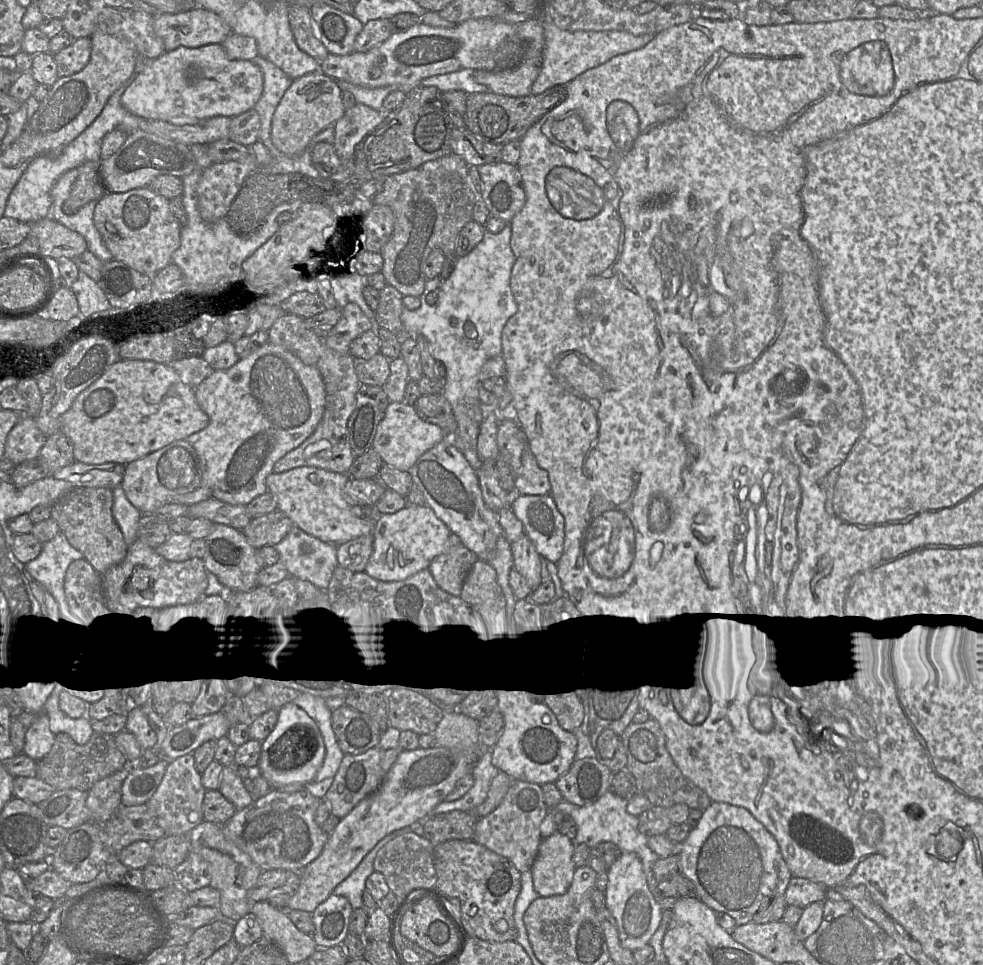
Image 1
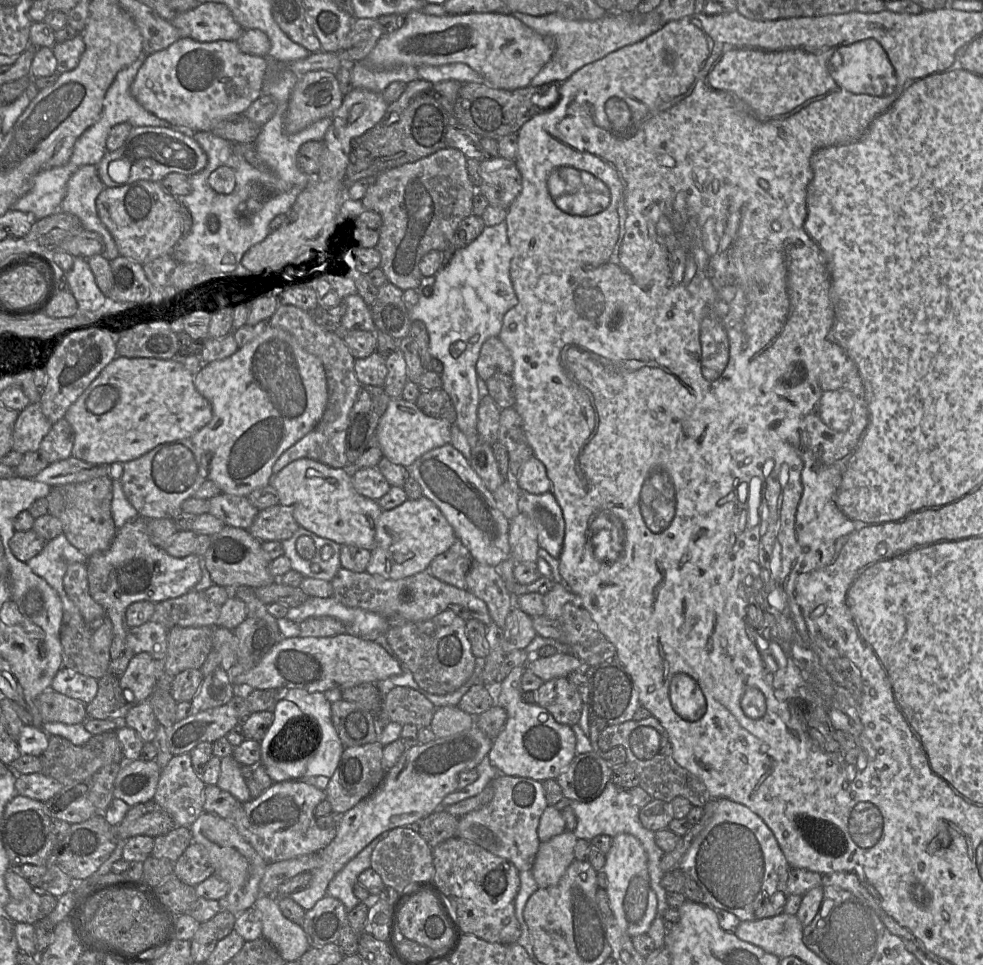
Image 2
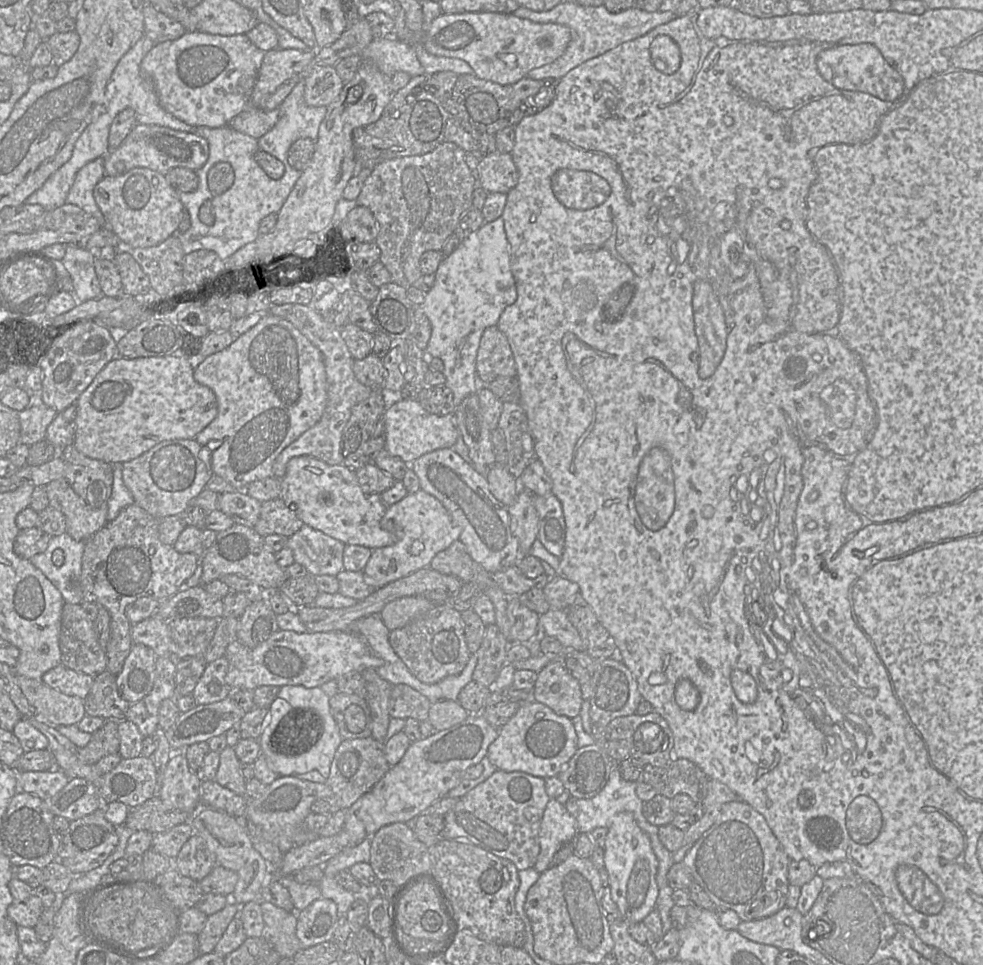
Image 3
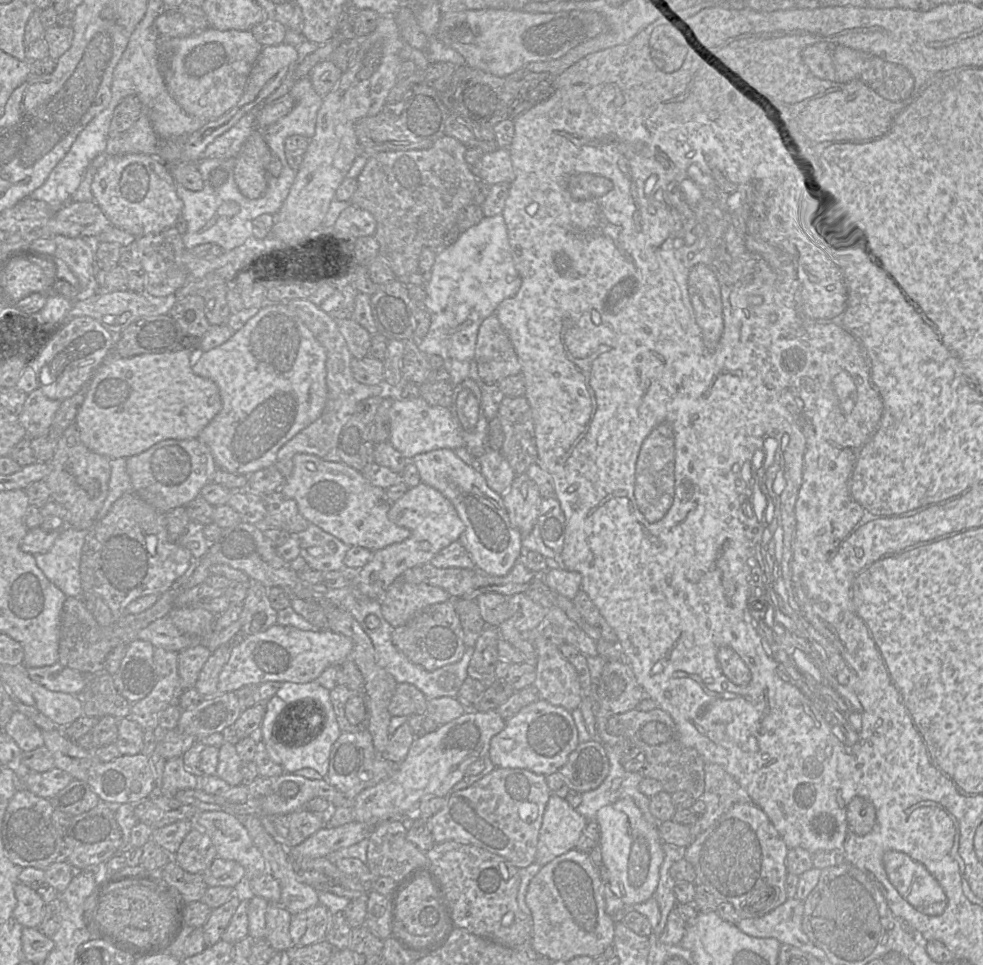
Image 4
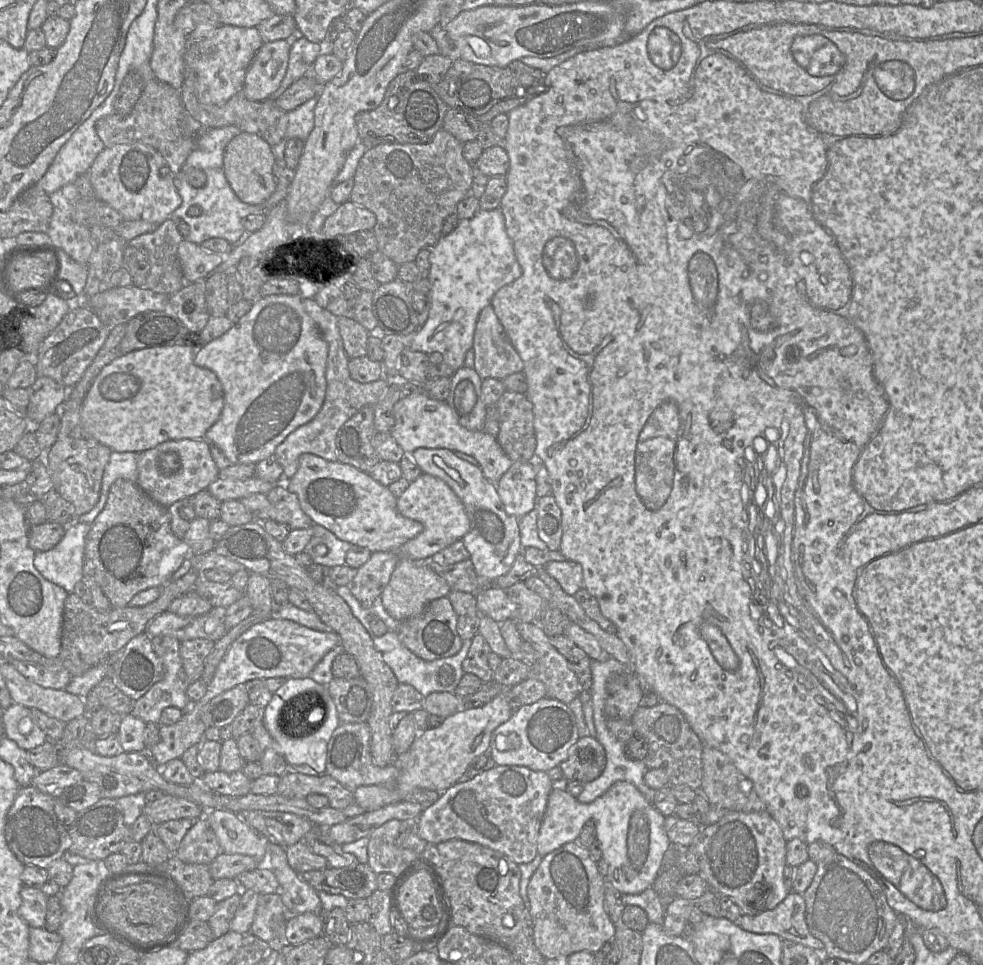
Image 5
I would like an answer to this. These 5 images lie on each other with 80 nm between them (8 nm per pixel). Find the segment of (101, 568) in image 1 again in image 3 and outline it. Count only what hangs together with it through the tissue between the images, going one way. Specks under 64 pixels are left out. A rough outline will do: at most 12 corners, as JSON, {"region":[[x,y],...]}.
{"region":[[69,445],[45,486],[66,533],[87,541],[107,524],[113,465]]}

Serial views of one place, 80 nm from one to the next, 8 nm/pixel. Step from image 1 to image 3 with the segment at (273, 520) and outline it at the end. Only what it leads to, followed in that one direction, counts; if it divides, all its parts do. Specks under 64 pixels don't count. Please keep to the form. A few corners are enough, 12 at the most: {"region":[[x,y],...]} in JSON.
{"region":[[279,497],[262,503],[253,529],[290,538],[304,523]]}

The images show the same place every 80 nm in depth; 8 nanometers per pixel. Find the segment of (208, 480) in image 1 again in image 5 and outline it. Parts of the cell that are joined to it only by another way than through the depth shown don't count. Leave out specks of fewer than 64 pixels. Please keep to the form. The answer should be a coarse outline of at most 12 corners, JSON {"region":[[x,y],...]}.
{"region":[[301,295],[201,346],[205,440],[257,464],[319,412],[328,344]]}

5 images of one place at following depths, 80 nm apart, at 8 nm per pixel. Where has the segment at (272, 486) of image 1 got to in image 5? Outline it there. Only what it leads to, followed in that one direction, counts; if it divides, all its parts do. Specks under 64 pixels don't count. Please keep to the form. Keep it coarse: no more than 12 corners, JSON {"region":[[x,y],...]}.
{"region":[[300,455],[285,487],[314,524],[371,553],[423,531],[368,472]]}

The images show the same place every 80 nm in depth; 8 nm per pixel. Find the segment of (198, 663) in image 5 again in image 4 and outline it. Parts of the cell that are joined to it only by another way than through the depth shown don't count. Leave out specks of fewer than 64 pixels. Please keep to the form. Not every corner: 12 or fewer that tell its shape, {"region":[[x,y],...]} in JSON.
{"region":[[196,644],[178,653],[184,691],[195,687],[211,652]]}

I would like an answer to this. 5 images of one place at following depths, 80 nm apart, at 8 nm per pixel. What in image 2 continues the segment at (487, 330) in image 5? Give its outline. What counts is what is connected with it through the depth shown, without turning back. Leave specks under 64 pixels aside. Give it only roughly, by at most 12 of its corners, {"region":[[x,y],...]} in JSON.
{"region":[[499,337],[488,338],[476,363],[478,377],[509,375],[513,359]]}

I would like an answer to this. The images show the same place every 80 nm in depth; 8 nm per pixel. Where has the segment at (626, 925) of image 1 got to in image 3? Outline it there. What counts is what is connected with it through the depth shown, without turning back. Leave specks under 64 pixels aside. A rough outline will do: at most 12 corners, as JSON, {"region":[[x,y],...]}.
{"region":[[633,814],[607,828],[604,868],[628,924],[656,907],[658,860]]}

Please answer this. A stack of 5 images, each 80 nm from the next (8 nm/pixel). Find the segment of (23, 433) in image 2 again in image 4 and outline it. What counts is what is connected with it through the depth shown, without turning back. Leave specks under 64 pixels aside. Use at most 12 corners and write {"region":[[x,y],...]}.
{"region":[[40,388],[27,395],[18,420],[26,438],[43,436],[60,401]]}

